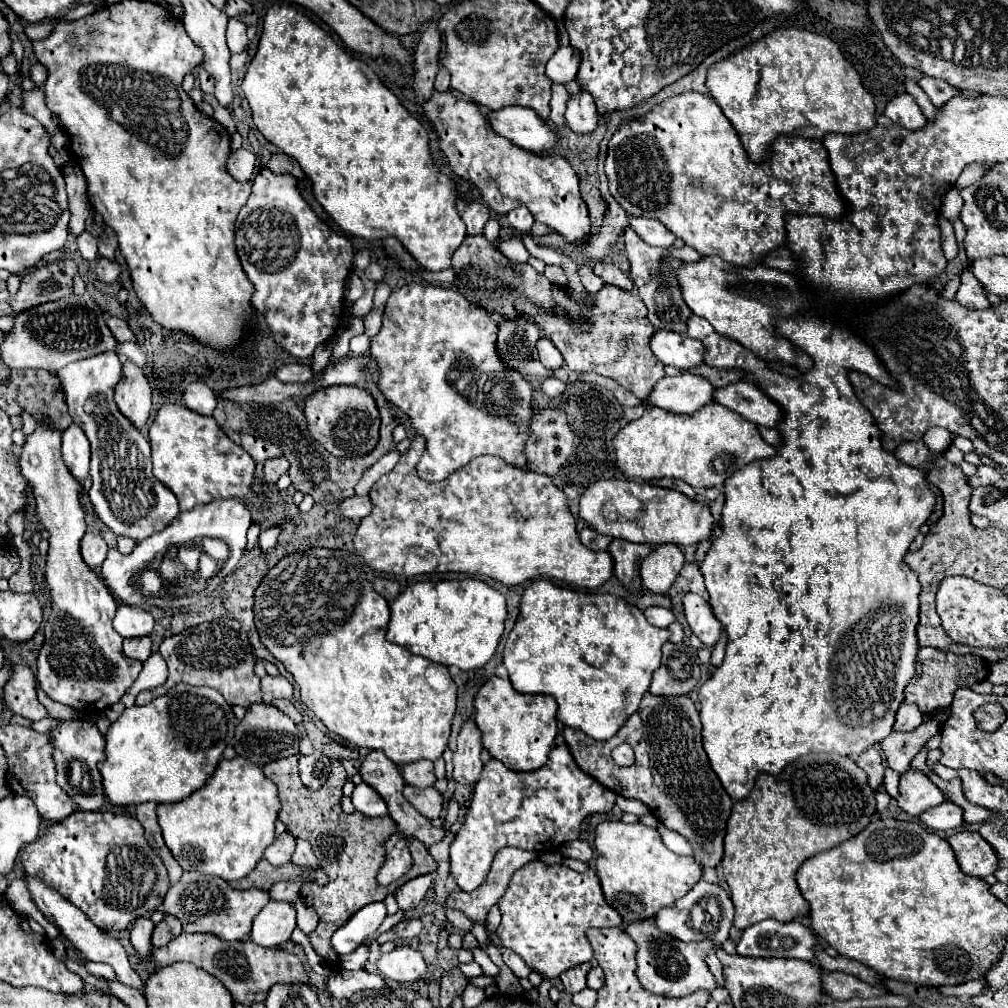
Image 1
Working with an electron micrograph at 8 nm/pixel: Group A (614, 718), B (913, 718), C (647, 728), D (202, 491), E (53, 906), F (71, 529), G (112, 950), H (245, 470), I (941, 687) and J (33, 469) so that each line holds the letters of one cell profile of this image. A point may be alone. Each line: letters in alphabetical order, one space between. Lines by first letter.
A
B
C
D H
E G
F J
I

